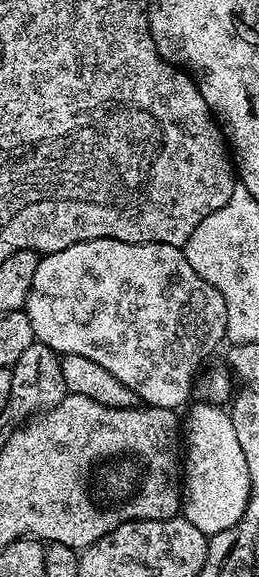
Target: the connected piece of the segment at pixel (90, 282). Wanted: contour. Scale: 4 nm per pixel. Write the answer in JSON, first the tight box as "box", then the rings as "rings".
{"box":[23,239,227,408],"rings":[[[92,239],[76,243],[67,249],[42,254],[37,260],[35,279],[31,281],[23,310],[31,323],[33,338],[36,342],[47,345],[52,351],[56,351],[62,356],[79,354],[81,357],[87,357],[90,361],[95,361],[96,365],[101,365],[107,369],[111,376],[121,381],[128,389],[133,390],[142,404],[151,407],[184,408],[190,402],[195,391],[195,376],[193,377],[193,374],[197,370],[199,370],[198,372],[202,370],[201,362],[221,342],[224,344],[227,339],[225,333],[227,329],[227,305],[223,301],[219,289],[207,285],[207,281],[203,281],[203,277],[199,277],[199,273],[195,273],[195,269],[191,269],[182,248],[166,243],[128,243],[118,239]]]}

